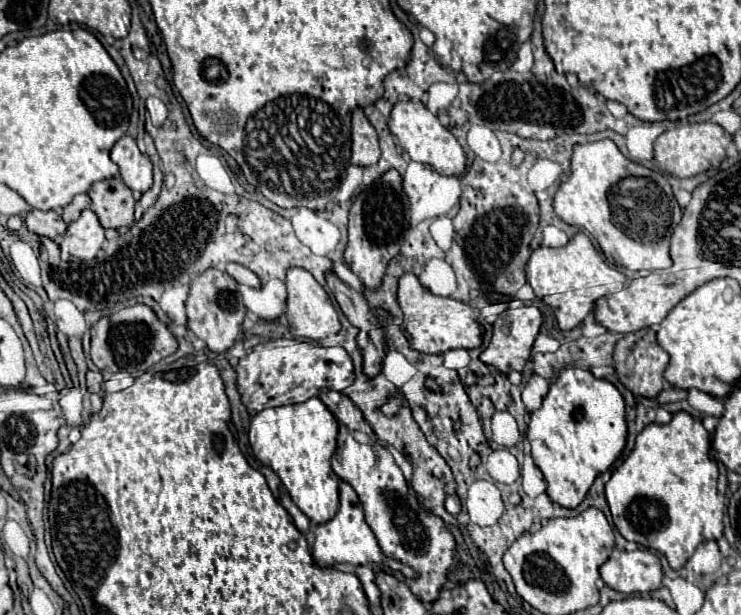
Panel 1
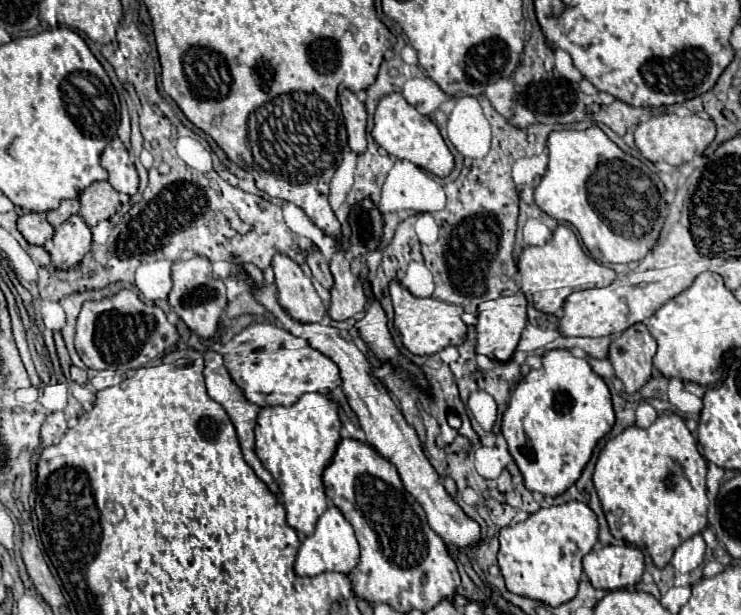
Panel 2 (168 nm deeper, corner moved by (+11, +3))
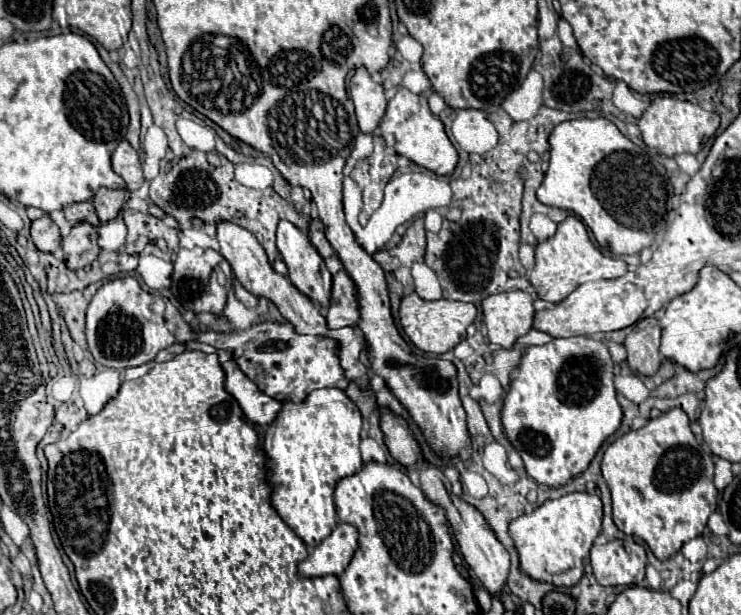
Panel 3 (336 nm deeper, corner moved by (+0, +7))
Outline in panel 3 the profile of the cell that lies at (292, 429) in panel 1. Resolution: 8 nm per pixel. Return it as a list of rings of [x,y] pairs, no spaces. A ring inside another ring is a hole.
[[[337,388],[315,390],[301,404],[283,402],[277,418],[265,432],[263,454],[267,458],[265,478],[271,484],[271,506],[311,548],[327,538],[337,524],[333,504],[337,482],[363,468],[359,432],[361,414],[351,410],[351,400]]]

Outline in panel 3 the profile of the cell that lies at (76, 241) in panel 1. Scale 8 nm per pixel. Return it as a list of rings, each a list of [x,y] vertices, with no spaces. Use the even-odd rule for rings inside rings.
[[[89,222],[75,224],[69,236],[63,238],[63,252],[65,252],[65,264],[71,270],[79,270],[91,264],[101,252],[97,244],[97,228],[91,226]]]

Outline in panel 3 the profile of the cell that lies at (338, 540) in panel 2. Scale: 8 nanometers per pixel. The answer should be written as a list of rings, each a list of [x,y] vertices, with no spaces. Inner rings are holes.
[[[341,522],[319,546],[315,546],[313,552],[299,564],[299,574],[307,578],[317,576],[339,576],[347,564],[351,562],[351,556],[357,548],[359,532],[351,524]]]

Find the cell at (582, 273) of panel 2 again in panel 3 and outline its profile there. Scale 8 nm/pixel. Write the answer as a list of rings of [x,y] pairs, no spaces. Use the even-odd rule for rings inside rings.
[[[567,216],[563,222],[557,224],[557,232],[549,240],[535,246],[535,268],[529,272],[529,282],[535,286],[537,296],[541,300],[557,304],[583,282],[601,278],[619,278],[625,272],[627,264],[621,258],[603,256],[589,240],[583,222],[575,216]]]

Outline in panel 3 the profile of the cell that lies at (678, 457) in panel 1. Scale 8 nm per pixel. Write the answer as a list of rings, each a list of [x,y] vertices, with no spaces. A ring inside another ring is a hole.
[[[681,408],[651,418],[643,428],[629,430],[609,444],[601,472],[613,498],[613,522],[621,532],[641,538],[659,560],[667,560],[685,542],[701,536],[709,514],[717,508],[711,454],[697,444]]]

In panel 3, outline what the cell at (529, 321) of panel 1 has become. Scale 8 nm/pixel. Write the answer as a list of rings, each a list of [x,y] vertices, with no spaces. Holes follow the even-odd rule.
[[[511,290],[511,292],[491,294],[483,300],[481,306],[483,306],[483,322],[487,326],[487,338],[501,348],[511,348],[515,344],[515,340],[519,336],[527,334],[533,326],[535,308],[533,308],[533,296],[529,292]]]

